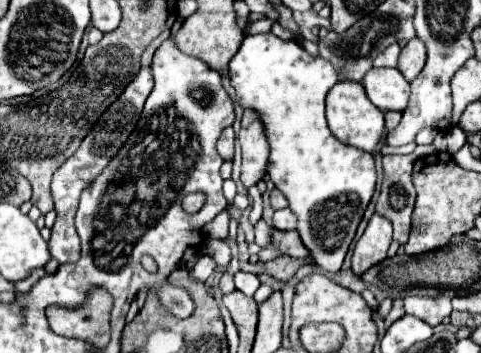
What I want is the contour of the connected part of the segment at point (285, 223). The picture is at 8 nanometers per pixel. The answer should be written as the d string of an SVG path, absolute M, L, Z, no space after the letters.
M281 208L273 214L273 226L279 230L293 230L297 226L297 216L289 208Z

